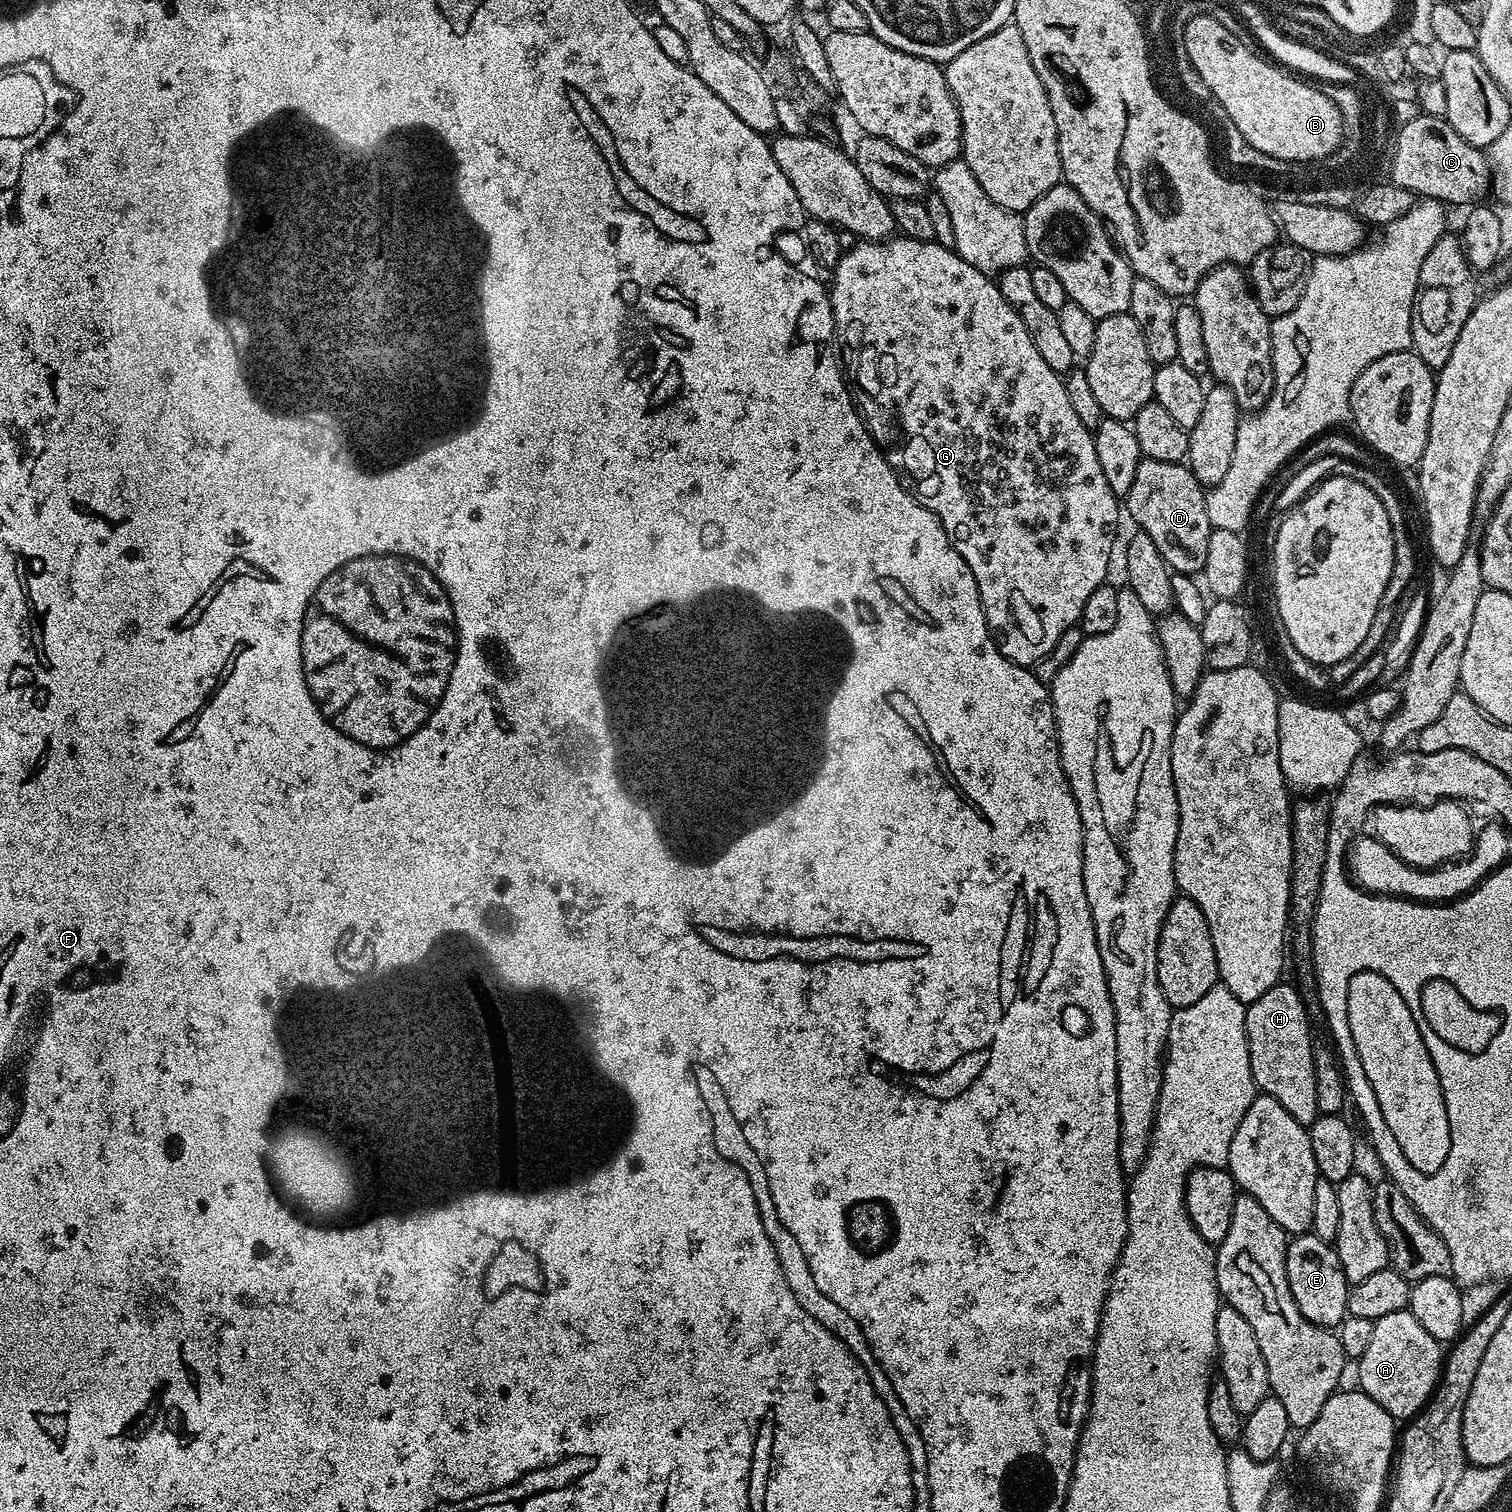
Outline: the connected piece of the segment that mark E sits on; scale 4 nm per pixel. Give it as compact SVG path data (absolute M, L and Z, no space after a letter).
M1300 1234L1289 1239L1286 1274L1294 1302L1311 1324L1317 1324L1319 1328L1335 1329L1344 1321L1348 1315L1350 1285L1335 1247L1329 1241L1311 1234Z

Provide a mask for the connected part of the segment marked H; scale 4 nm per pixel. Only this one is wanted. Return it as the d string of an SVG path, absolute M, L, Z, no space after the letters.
M1291 983L1288 984L1275 984L1266 990L1266 994L1262 994L1262 998L1247 1005L1244 1017L1250 1070L1257 1089L1263 1095L1274 1098L1274 1102L1278 1102L1278 1106L1282 1106L1282 1110L1294 1118L1294 1122L1311 1126L1321 1115L1318 1093L1314 1087L1316 1071L1312 1028L1308 1025L1308 1012L1304 1009L1305 997Z

